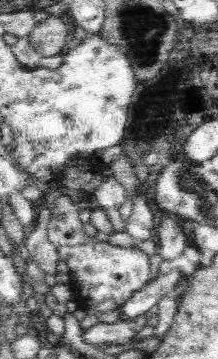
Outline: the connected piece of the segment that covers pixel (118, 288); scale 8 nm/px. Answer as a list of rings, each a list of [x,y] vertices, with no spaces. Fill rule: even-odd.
[[[61,195],[56,200],[56,204],[54,204],[52,217],[47,225],[47,235],[52,241],[52,244],[57,248],[60,260],[65,261],[69,268],[73,297],[79,302],[78,306],[86,311],[88,308],[95,308],[100,302],[109,298],[115,301],[115,306],[118,308],[151,281],[151,276],[156,274],[156,260],[134,246],[124,248],[117,245],[110,245],[98,241],[96,237],[86,235],[83,223],[79,218],[82,208],[83,204],[74,202],[69,195]]]

